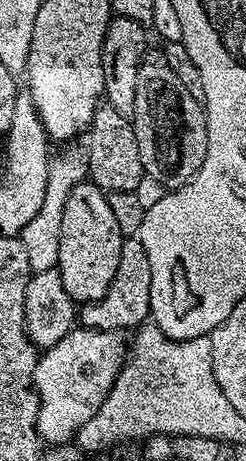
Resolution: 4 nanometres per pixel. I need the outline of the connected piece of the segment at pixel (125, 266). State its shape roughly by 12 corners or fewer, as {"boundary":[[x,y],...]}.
{"boundary":[[122,244],[106,296],[81,305],[85,330],[132,332],[151,313],[150,259]]}

